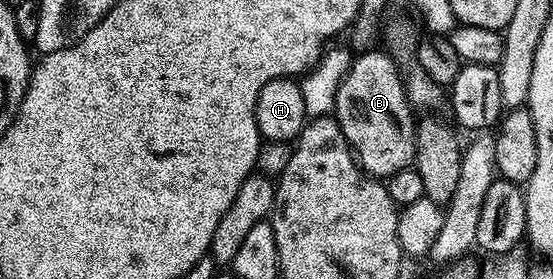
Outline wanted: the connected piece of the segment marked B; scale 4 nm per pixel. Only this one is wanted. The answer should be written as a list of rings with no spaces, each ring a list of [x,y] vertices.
[[[376,48],[367,53],[360,53],[352,61],[349,72],[337,92],[333,116],[339,121],[341,132],[364,174],[376,179],[385,180],[393,172],[401,172],[415,160],[415,128],[413,107],[407,100],[407,88],[403,84],[400,67],[394,58],[382,49]]]

